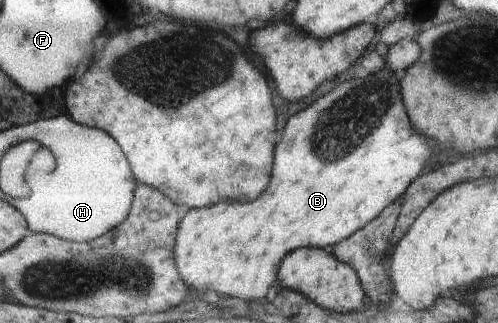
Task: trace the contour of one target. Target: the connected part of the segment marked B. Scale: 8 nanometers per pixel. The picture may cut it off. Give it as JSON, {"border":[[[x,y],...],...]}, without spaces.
{"border":[[[388,65],[382,66],[378,73],[367,75],[363,79],[347,79],[346,81],[336,83],[332,87],[332,92],[322,96],[318,102],[314,102],[310,108],[306,108],[304,112],[296,114],[290,118],[284,140],[280,142],[280,146],[276,148],[276,166],[274,166],[274,174],[272,174],[272,182],[268,186],[268,190],[256,200],[256,202],[222,202],[218,206],[212,208],[204,208],[204,210],[190,209],[185,211],[185,217],[180,222],[179,233],[176,234],[176,266],[179,267],[180,276],[184,278],[184,282],[188,286],[192,286],[194,293],[200,297],[204,290],[208,288],[216,290],[221,296],[237,297],[246,301],[260,301],[268,296],[270,288],[278,287],[280,262],[288,257],[290,252],[301,250],[302,248],[318,248],[332,250],[340,242],[352,237],[358,230],[368,226],[368,222],[379,217],[384,209],[392,203],[403,197],[406,186],[420,174],[426,158],[430,156],[430,148],[426,144],[426,140],[416,134],[404,114],[402,108],[402,96],[400,91],[401,75],[392,72]]]}

